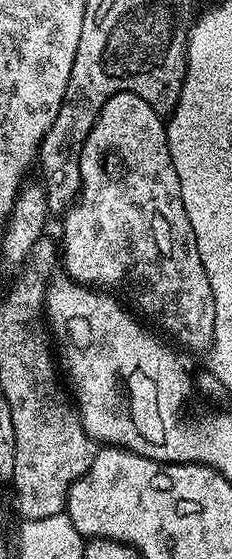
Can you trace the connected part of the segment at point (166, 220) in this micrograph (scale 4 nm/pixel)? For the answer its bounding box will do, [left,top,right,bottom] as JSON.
[62,93,216,352]

